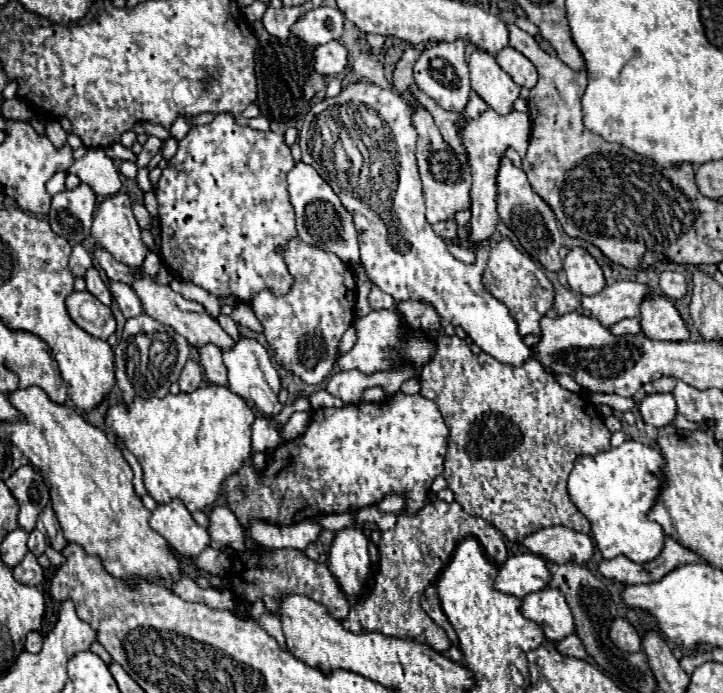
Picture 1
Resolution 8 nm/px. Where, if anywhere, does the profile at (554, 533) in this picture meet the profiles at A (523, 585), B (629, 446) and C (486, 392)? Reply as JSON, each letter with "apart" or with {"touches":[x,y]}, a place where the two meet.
{"A":{"touches":[536,554]},"B":{"touches":[592,540]},"C":{"touches":[556,525]}}

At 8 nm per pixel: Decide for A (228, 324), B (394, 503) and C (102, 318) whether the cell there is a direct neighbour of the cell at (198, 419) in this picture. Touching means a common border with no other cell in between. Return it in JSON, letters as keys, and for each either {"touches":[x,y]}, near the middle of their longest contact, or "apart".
{"A":"apart","B":"apart","C":"apart"}

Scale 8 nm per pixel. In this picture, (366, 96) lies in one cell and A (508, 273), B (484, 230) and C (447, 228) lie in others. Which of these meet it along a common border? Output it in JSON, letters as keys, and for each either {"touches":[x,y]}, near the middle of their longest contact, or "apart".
{"A":{"touches":[495,297]},"B":{"touches":[483,240]},"C":{"touches":[438,235]}}

